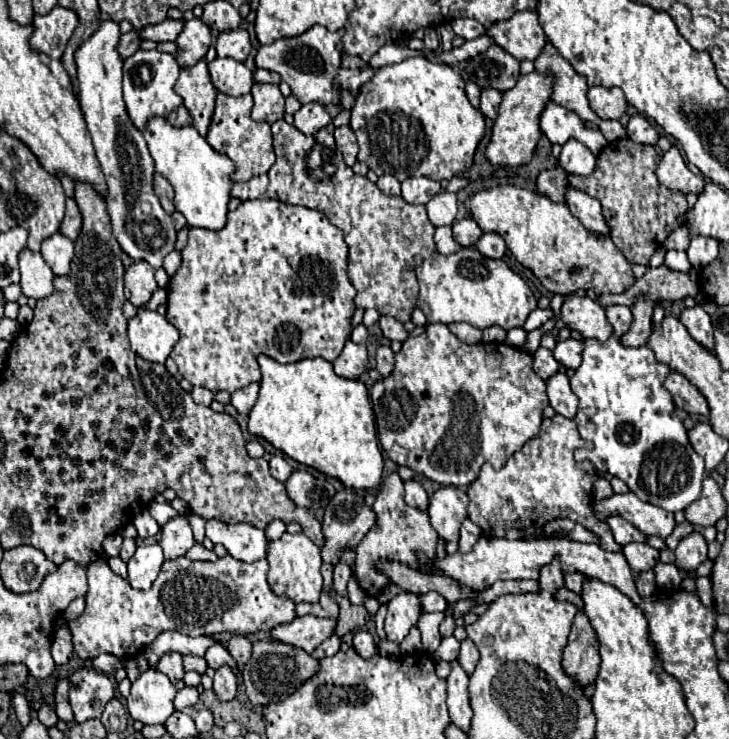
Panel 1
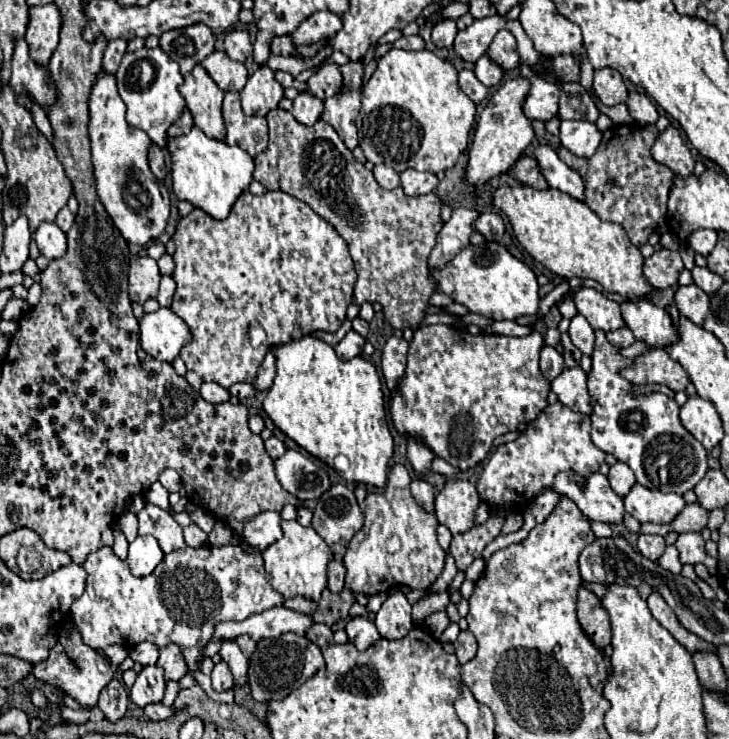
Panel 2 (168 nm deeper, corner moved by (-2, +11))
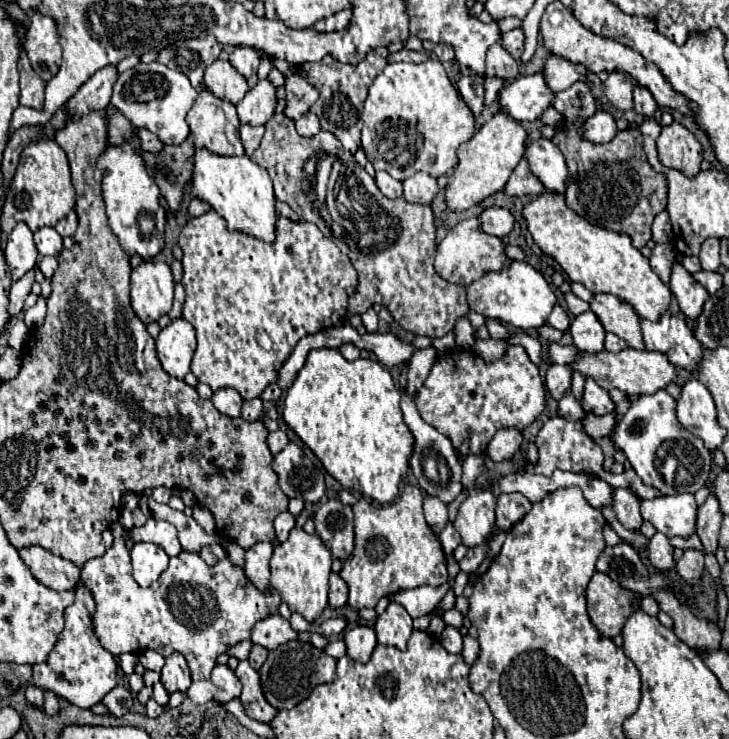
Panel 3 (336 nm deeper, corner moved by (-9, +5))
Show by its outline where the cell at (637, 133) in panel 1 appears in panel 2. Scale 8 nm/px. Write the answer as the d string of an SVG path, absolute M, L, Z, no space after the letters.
M629 92L629 98L627 98L627 108L629 108L629 114L635 122L639 122L641 126L647 126L647 124L655 124L659 114L657 114L657 108L655 104L651 102L651 98L647 98L645 94L639 94L639 92Z

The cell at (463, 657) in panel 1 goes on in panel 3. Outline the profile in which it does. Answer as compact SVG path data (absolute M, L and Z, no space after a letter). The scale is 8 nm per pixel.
M464 636L464 650L462 650L462 658L464 662L468 662L468 666L472 666L476 662L480 654L480 646L478 646L478 640L474 640L472 636Z

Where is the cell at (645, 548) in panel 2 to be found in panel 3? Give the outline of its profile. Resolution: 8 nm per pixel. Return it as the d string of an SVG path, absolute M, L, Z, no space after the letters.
M656 532L652 536L652 540L648 542L648 558L652 562L654 568L658 570L670 570L674 568L674 560L672 560L672 544L668 542L668 538L660 532Z

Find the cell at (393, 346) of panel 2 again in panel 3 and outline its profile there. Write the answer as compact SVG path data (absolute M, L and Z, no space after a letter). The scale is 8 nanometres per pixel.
M402 392L400 406L402 406L402 412L404 412L404 424L408 426L408 430L414 436L414 450L412 450L412 456L410 456L410 468L414 472L420 488L426 494L438 496L442 502L450 504L462 492L462 482L460 482L462 464L456 458L456 452L454 452L450 440L420 418L420 414L418 414L418 410L414 406L414 400L412 400L412 396L408 392Z

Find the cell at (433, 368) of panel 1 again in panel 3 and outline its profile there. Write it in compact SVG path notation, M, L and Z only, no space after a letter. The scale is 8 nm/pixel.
M508 346L506 354L492 362L472 350L452 348L436 358L414 402L422 420L450 438L458 458L464 442L470 442L468 456L480 456L498 430L514 428L522 432L542 414L546 388L538 366L528 358L522 346Z

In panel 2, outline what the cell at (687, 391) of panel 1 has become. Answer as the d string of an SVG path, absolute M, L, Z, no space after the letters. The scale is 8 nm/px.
M649 348L635 356L633 364L621 370L621 376L631 384L665 384L673 392L681 392L689 384L687 372L663 348Z

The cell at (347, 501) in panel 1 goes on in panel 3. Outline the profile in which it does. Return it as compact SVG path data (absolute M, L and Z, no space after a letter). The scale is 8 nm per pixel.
M338 498L328 500L314 514L316 534L340 560L346 560L354 550L354 512L352 506L342 504Z

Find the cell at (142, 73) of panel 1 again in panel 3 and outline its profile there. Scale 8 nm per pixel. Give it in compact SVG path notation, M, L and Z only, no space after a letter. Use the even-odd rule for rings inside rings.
M150 62L150 64L138 64L136 68L132 70L126 70L118 76L118 82L114 86L114 94L112 94L112 106L116 106L136 128L146 128L150 130L152 134L156 134L164 144L182 144L184 138L188 136L190 128L188 128L188 122L186 122L186 114L188 110L192 108L194 100L196 100L198 92L196 88L192 88L190 80L186 74L180 74L178 70L170 70L168 66L160 64L160 62ZM138 72L154 72L154 74L162 74L164 80L166 80L166 90L162 96L150 100L150 102L136 102L136 100L126 100L124 96L124 84L132 80L134 74Z

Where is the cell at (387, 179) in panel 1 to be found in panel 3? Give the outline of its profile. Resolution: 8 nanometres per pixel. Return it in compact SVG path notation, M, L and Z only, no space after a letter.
M376 172L376 184L388 198L400 198L402 196L402 182L394 180L388 172Z

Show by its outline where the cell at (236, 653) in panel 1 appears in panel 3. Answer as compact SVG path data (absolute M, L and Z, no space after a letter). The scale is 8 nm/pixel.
M252 646L252 650L250 650L250 656L248 656L248 662L252 664L252 668L256 668L256 670L260 670L260 666L264 664L264 660L266 660L266 656L268 656L268 650L264 650L262 646Z

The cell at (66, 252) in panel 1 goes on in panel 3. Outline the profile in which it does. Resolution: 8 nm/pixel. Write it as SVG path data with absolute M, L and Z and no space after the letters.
M44 226L38 232L34 232L34 242L42 256L58 256L64 250L62 236L50 226Z

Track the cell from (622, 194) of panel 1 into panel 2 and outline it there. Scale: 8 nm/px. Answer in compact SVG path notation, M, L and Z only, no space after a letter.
M619 124L603 132L599 150L591 158L579 158L559 146L559 158L579 172L585 184L585 204L607 222L621 224L635 246L643 246L655 226L665 220L665 204L673 186L673 172L651 156L655 132L643 126Z

